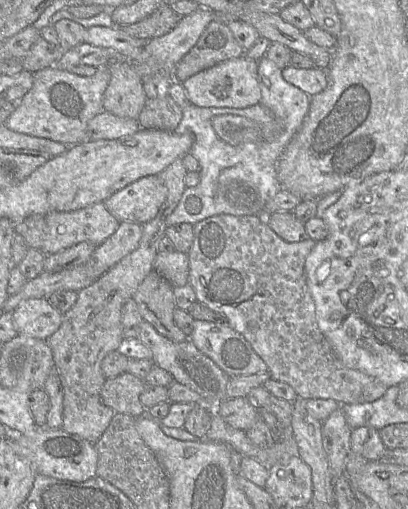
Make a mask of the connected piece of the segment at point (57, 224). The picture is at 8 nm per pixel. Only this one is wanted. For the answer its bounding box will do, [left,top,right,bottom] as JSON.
[40,202,120,255]

